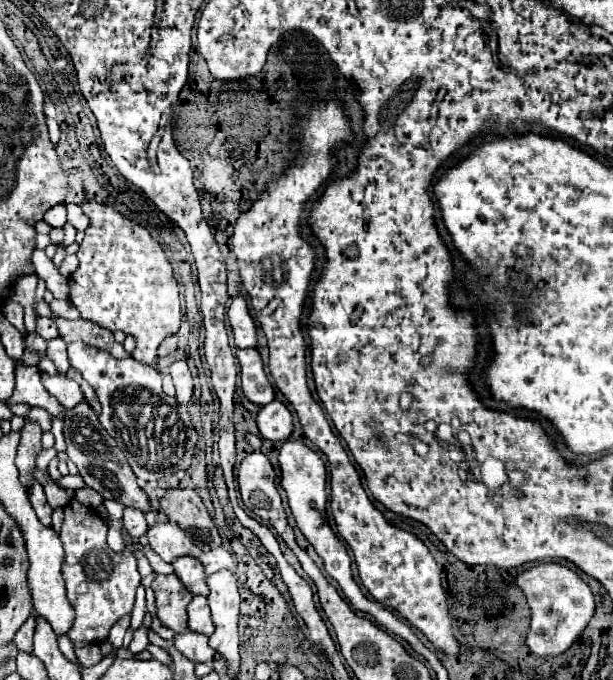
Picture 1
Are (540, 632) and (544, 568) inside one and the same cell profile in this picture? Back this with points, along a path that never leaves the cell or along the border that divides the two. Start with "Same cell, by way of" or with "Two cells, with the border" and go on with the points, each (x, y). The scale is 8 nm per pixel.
Same cell, by way of (544, 600)

